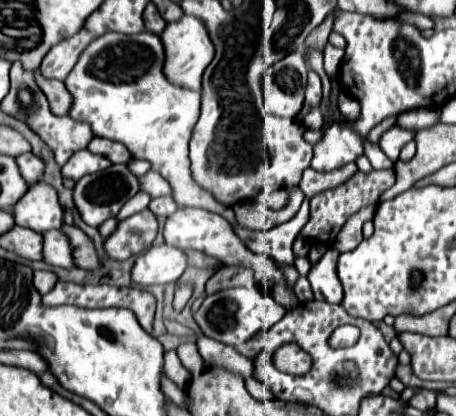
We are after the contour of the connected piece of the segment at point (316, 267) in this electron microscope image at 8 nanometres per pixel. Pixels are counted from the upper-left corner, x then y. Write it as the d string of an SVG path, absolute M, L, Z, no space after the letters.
M329 249L317 263L311 265L311 271L307 275L313 295L319 301L327 301L327 303L339 303L343 297L343 289L341 289L341 281L337 277L337 257L339 251L337 249Z

